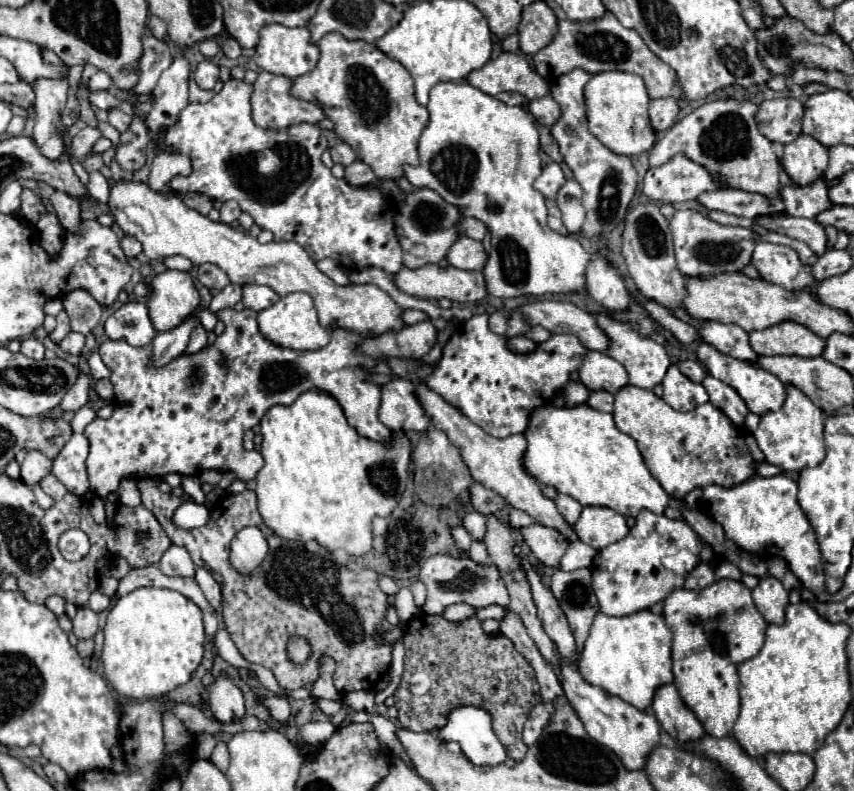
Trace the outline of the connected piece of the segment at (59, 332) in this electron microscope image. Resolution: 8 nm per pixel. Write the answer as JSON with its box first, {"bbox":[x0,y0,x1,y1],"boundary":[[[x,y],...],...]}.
{"bbox":[50,311,70,343],"boundary":[[[60,311],[56,319],[58,319],[58,325],[56,325],[56,329],[50,333],[50,339],[52,339],[54,343],[62,341],[62,339],[70,333],[70,319],[66,317],[66,311]]]}

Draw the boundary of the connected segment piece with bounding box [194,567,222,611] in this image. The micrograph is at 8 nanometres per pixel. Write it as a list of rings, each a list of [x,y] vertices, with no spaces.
[[[196,569],[196,583],[200,585],[200,589],[204,591],[204,595],[206,595],[206,599],[208,599],[208,603],[218,611],[220,609],[220,605],[222,605],[222,589],[220,589],[220,585],[216,583],[216,579],[212,577],[212,573],[208,571],[208,569]]]

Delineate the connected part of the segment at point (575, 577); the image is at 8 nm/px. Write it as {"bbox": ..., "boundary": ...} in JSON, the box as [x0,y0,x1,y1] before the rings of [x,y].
{"bbox":[550,569,600,651],"boundary":[[[556,569],[552,575],[550,585],[554,597],[558,599],[562,611],[568,617],[570,629],[576,639],[576,649],[582,651],[584,641],[588,637],[590,625],[600,611],[598,599],[594,595],[590,583],[590,569],[576,569],[576,571],[562,571]]]}

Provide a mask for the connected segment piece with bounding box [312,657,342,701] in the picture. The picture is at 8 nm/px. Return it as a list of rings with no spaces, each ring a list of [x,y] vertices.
[[[324,657],[322,659],[322,671],[320,679],[312,685],[312,695],[316,699],[330,699],[330,701],[342,701],[342,695],[332,685],[332,673],[334,673],[334,661]]]

